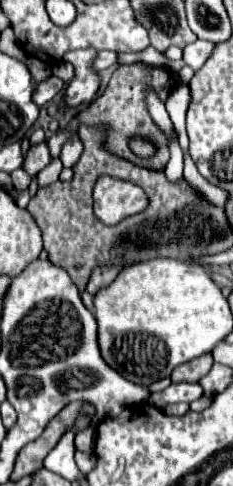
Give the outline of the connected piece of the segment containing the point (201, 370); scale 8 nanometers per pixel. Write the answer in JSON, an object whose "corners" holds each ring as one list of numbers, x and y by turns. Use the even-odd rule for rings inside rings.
{"corners":[[205,354,201,358,195,358,193,362,185,362,181,366,177,366,171,374,173,382,199,382,213,366,213,358,211,354]]}

